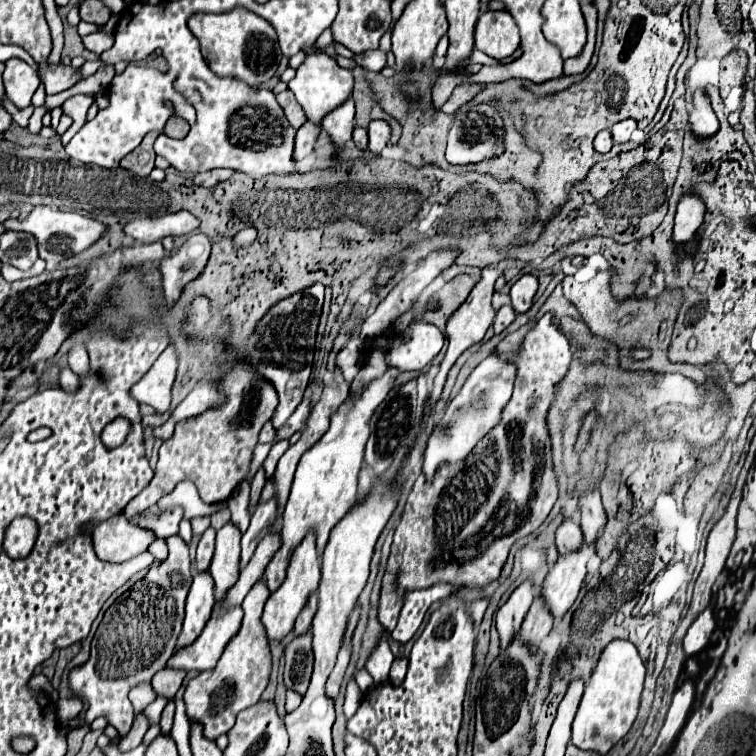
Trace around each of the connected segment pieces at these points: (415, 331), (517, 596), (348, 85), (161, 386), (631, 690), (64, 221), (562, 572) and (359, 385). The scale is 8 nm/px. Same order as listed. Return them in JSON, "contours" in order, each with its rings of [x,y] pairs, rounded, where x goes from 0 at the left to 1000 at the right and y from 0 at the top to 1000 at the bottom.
{"contours":[[[[562,425],[544,427],[538,440],[544,440],[544,451],[522,454],[515,480],[528,491],[560,491],[583,464],[589,443]]],[[[692,769],[671,792],[671,798],[657,808],[657,835],[663,840],[663,856],[687,837],[689,824],[697,813],[697,803],[702,803],[702,792],[708,790],[708,779],[702,769]]],[[[411,67],[406,70],[403,81],[396,86],[390,102],[380,110],[380,118],[388,120],[396,139],[403,144],[409,160],[425,163],[425,157],[443,142],[448,142],[467,120],[467,99],[462,91],[454,91],[446,86],[443,78],[438,78],[427,67]]],[[[224,456],[210,470],[208,480],[202,480],[202,485],[197,488],[197,493],[184,507],[176,509],[173,522],[184,533],[200,536],[208,549],[218,546],[224,541],[224,536],[226,536],[226,509],[231,504],[234,483],[237,483],[234,464],[231,464],[229,456]]],[[[824,845],[808,848],[798,858],[790,882],[782,890],[782,898],[774,906],[774,917],[755,962],[755,983],[771,993],[787,993],[792,999],[803,999],[803,993],[829,972],[843,948],[851,898],[853,898],[853,880],[845,869],[843,856],[835,848]]],[[[44,274],[44,279],[33,290],[15,290],[17,295],[7,298],[12,306],[28,306],[28,308],[41,308],[49,316],[49,332],[52,340],[60,343],[62,348],[78,348],[86,340],[94,340],[99,335],[107,335],[110,329],[120,327],[139,306],[142,300],[120,287],[110,287],[99,279],[78,279],[70,274]]],[[[771,716],[766,726],[739,734],[737,745],[721,763],[716,782],[718,782],[718,792],[724,792],[724,800],[729,803],[729,811],[734,816],[745,813],[763,792],[776,758],[776,739],[784,731],[787,731],[787,721]]],[[[493,464],[488,478],[483,480],[483,485],[472,493],[472,499],[467,501],[464,507],[464,520],[467,522],[475,522],[475,517],[480,517],[480,507],[485,507],[485,501],[496,501],[501,496],[507,496],[507,491],[512,488],[512,480],[509,480],[509,470],[507,464]]]]}

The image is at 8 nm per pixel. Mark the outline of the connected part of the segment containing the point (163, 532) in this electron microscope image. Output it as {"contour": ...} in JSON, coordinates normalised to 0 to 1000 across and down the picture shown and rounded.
{"contour":[[[239,673],[239,684],[226,684],[226,692],[218,692],[224,684],[218,687],[189,687],[184,694],[194,702],[200,702],[208,713],[221,713],[234,708],[237,702],[237,689],[242,687],[242,673]]]}

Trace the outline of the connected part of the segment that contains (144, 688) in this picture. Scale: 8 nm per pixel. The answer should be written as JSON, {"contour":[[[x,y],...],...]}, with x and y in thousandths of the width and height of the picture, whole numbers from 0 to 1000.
{"contour":[[[192,901],[192,903],[184,903],[181,909],[176,909],[173,914],[171,914],[171,925],[173,925],[173,930],[176,930],[176,935],[179,935],[179,943],[184,943],[189,935],[194,935],[197,930],[202,930],[205,927],[205,922],[208,922],[208,917],[202,914],[202,909]]]}

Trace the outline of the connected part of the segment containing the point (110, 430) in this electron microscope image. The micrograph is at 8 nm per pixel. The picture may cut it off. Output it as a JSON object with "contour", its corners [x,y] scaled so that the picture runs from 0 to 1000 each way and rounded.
{"contour":[[[152,554],[147,557],[139,567],[136,567],[136,589],[142,594],[152,594],[157,591],[157,586],[163,586],[163,581],[168,578],[168,554]]]}

